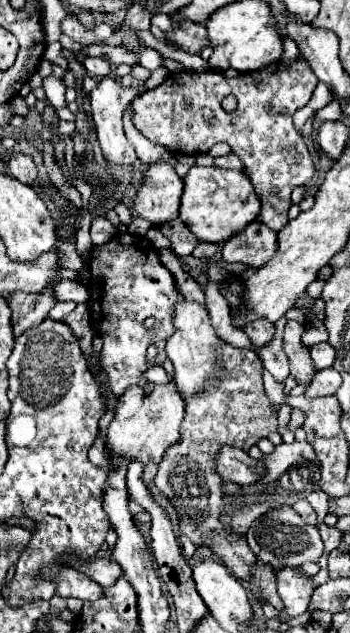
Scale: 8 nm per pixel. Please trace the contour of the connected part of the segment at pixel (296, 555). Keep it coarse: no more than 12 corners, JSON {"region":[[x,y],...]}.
{"region":[[282,505],[252,523],[246,541],[274,569],[318,563],[316,527]]}

